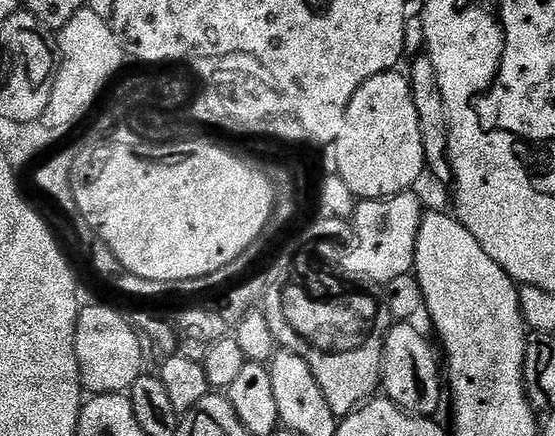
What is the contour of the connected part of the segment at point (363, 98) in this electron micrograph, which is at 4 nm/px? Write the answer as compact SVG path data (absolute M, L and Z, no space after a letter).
M399 73L379 74L358 89L350 112L344 113L343 137L333 145L334 169L359 200L408 193L425 174L427 161L421 144L421 120L417 120L411 80L406 73Z

